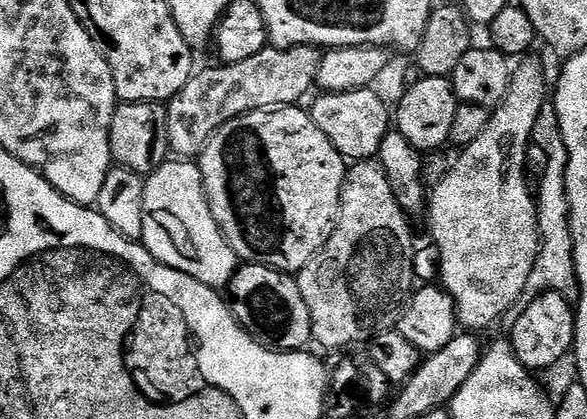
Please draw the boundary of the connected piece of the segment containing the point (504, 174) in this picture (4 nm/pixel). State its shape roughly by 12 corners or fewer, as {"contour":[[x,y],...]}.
{"contour":[[522,60],[431,193],[440,284],[496,326],[541,253],[525,178],[551,97]]}

